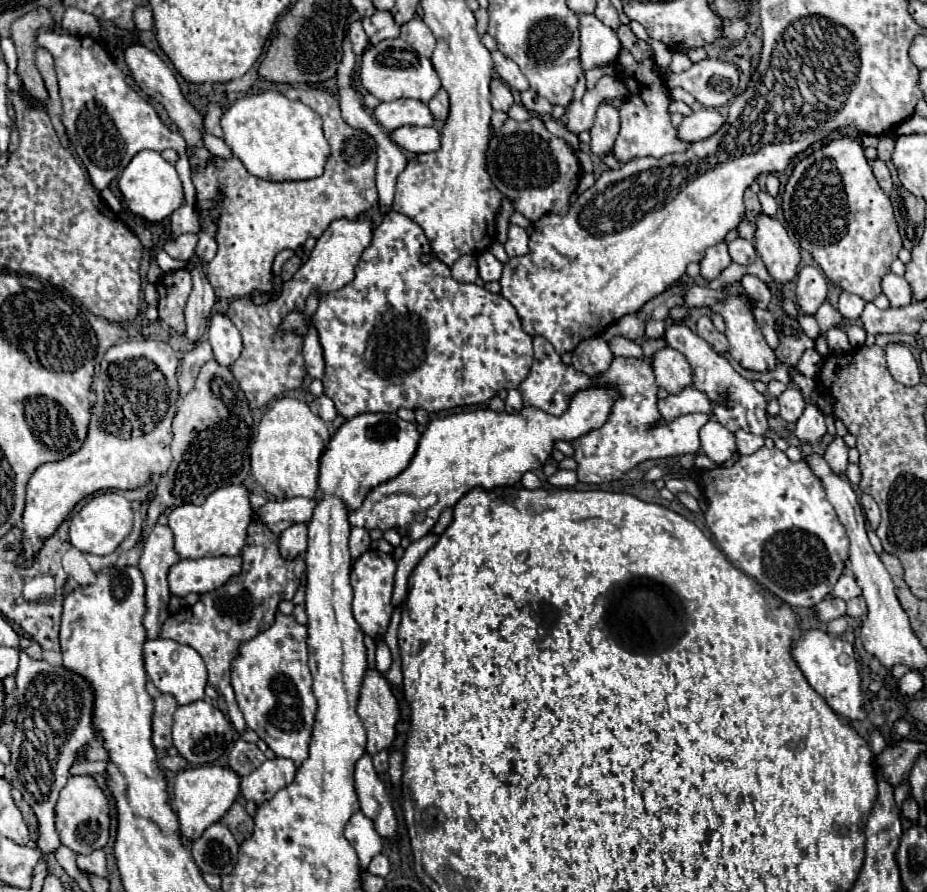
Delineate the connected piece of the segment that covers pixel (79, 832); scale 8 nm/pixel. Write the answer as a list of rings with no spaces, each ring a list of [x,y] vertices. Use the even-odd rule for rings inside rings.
[[[73,775],[59,795],[59,803],[55,807],[57,813],[57,829],[61,835],[61,843],[73,849],[75,853],[91,853],[95,849],[103,849],[109,839],[109,799],[97,781],[91,775]]]

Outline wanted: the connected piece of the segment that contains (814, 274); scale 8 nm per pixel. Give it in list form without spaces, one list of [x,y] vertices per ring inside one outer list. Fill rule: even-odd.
[[[801,267],[797,275],[797,305],[803,313],[813,315],[815,309],[825,301],[827,297],[827,281],[825,275],[815,267]]]

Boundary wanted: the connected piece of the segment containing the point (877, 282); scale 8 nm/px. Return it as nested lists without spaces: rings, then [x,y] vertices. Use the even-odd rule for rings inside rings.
[[[843,137],[805,157],[787,181],[783,213],[801,249],[813,255],[827,279],[865,301],[881,295],[881,281],[903,245],[891,201],[877,185],[859,141]]]

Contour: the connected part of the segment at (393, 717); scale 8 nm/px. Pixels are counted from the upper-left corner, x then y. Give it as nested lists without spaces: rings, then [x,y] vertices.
[[[377,669],[365,671],[365,677],[361,681],[361,691],[359,691],[357,715],[361,717],[361,721],[367,729],[367,753],[369,755],[375,755],[375,753],[387,749],[395,741],[397,723],[399,723],[399,703],[397,703],[395,693],[391,691],[391,683]]]

